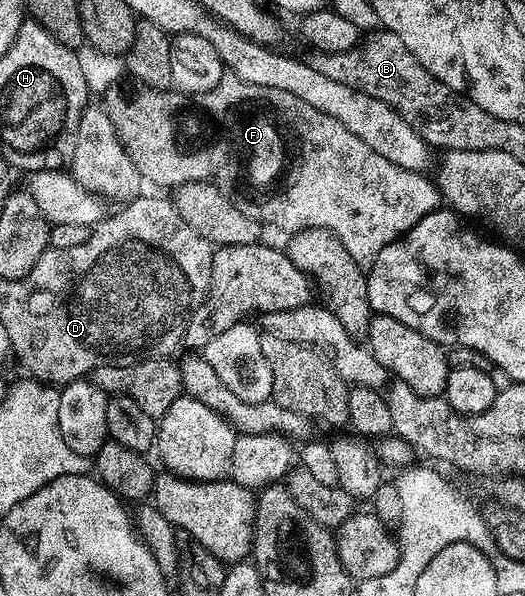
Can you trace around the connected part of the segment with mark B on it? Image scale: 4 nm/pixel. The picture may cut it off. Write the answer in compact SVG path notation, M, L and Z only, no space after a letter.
M376 29L347 51L311 51L306 56L305 62L313 69L317 69L317 73L325 73L325 77L329 77L332 81L341 81L341 85L349 85L369 97L377 97L377 101L385 101L385 105L393 108L398 115L405 116L417 134L432 148L443 151L495 151L495 135L491 135L491 131L467 131L467 123L455 123L455 119L459 119L459 107L463 107L463 111L471 111L474 101L470 99L467 103L463 103L466 95L455 99L457 93L434 79L416 61L413 53L409 53L409 49L401 45L401 37L397 37L397 33Z

